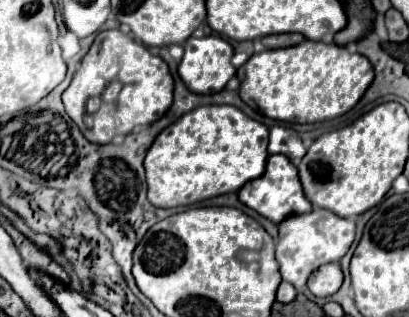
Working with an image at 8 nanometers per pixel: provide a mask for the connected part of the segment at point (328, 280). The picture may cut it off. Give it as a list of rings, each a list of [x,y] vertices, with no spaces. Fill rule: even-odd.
[[[327,263],[327,265],[321,265],[311,275],[307,285],[315,297],[329,297],[339,291],[341,283],[343,283],[343,273],[341,273],[339,263]]]

